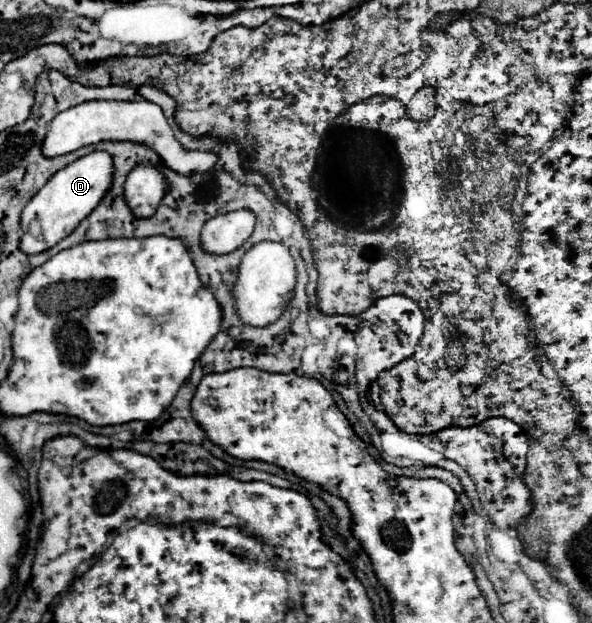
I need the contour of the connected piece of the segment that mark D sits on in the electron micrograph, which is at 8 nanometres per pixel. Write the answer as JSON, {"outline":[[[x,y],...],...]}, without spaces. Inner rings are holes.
{"outline":[[[91,152],[73,164],[65,166],[57,174],[49,178],[49,182],[27,202],[27,206],[21,212],[21,228],[25,230],[19,242],[21,252],[25,254],[39,254],[47,248],[55,246],[59,240],[69,236],[83,218],[87,218],[93,208],[101,202],[105,192],[111,186],[111,174],[113,174],[113,162],[107,152]],[[37,222],[41,232],[39,236],[33,236],[27,228],[29,224]]]}

